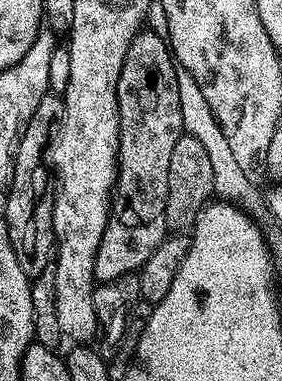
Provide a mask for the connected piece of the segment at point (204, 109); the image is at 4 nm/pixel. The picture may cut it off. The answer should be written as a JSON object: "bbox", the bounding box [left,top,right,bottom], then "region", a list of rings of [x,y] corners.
{"bbox":[176,64,265,219],"region":[[[176,64],[177,71],[177,95],[181,99],[181,119],[183,120],[183,131],[188,137],[200,140],[209,155],[209,164],[213,167],[213,183],[215,184],[214,196],[227,202],[228,205],[235,205],[237,208],[251,214],[252,218],[259,219],[265,213],[265,197],[257,186],[251,182],[251,177],[246,173],[244,162],[233,156],[229,142],[225,140],[225,131],[221,131],[221,123],[213,115],[209,102],[205,95],[201,95],[201,87],[185,71],[185,67]]]}

